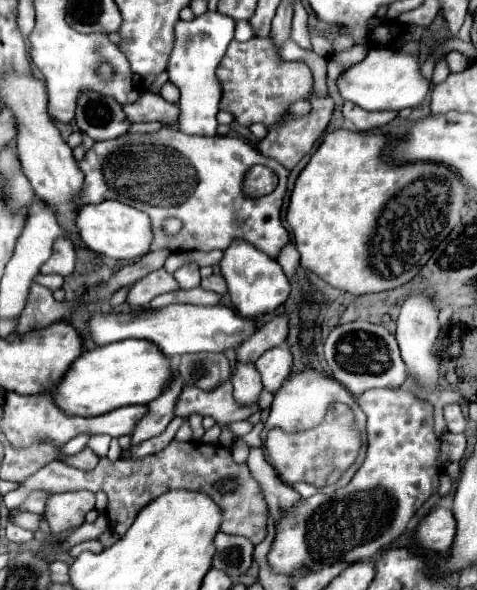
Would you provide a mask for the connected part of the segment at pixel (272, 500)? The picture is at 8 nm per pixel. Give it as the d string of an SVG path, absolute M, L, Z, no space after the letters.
M250 447L248 467L250 467L252 477L258 481L262 489L262 495L268 503L268 509L274 521L278 521L282 509L288 509L290 505L294 505L300 499L300 495L290 485L282 483L282 479L272 469L272 465L266 461L264 451L260 447Z

